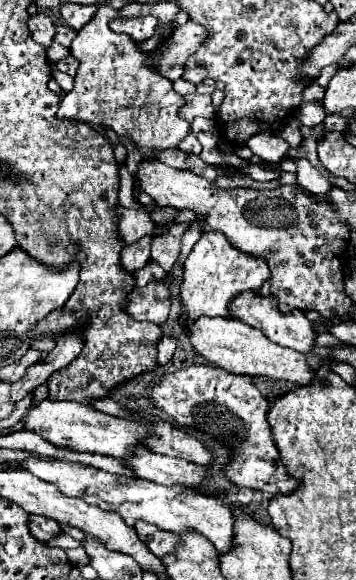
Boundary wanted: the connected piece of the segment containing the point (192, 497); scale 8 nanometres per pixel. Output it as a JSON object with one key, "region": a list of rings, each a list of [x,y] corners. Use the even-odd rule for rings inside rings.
{"region":[[[24,458],[24,462],[20,462],[18,468],[24,468],[36,474],[40,480],[54,484],[66,496],[74,496],[88,504],[100,506],[102,510],[120,514],[128,526],[134,526],[136,520],[144,520],[144,522],[156,524],[162,530],[170,530],[176,534],[184,530],[196,530],[202,536],[206,536],[216,546],[218,552],[226,552],[232,544],[234,516],[228,506],[220,504],[208,494],[202,494],[196,490],[184,490],[184,486],[160,486],[156,482],[118,476],[118,474],[98,470],[94,466],[64,462],[64,460]]]}

